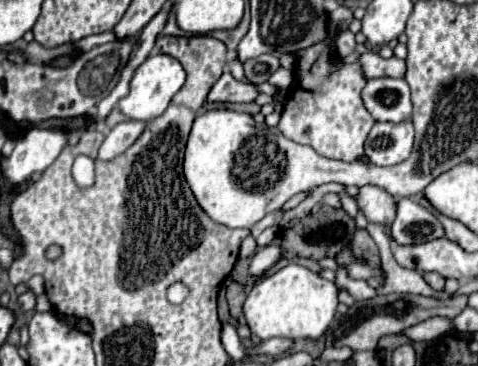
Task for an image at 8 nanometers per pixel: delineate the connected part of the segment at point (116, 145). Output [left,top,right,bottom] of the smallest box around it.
[99,120,145,160]

